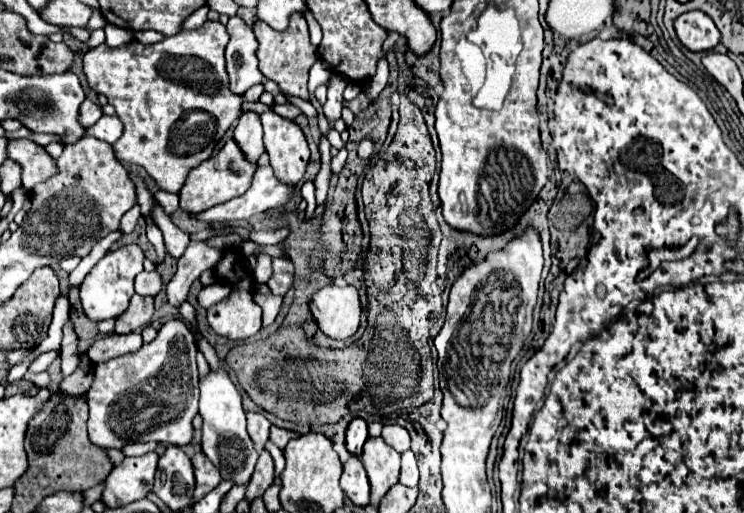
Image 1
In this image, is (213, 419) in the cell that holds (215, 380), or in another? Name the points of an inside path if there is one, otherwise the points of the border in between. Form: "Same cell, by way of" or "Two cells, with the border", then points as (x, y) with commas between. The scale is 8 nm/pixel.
Same cell, by way of (214, 400)

